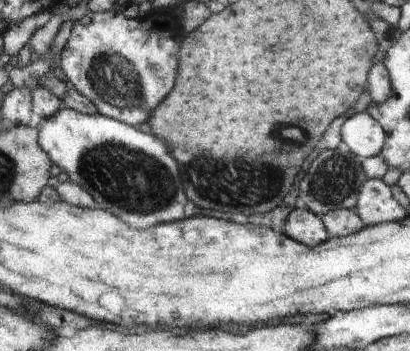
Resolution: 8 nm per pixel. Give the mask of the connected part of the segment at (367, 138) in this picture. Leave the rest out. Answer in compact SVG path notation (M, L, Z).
M356 112L344 121L341 141L346 143L350 154L362 159L378 156L386 144L382 125L366 112Z

